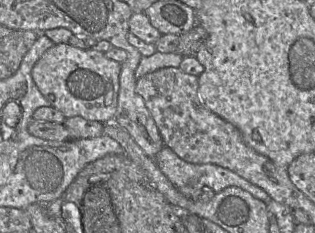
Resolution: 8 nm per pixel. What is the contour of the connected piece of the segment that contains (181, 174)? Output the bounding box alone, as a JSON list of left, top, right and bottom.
[154,147,272,204]

